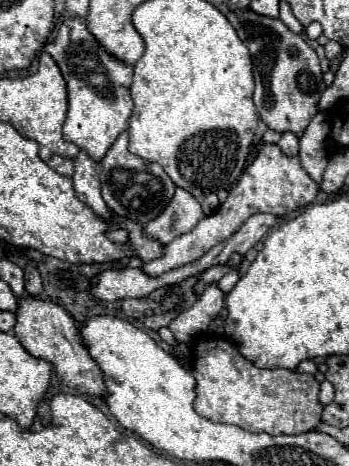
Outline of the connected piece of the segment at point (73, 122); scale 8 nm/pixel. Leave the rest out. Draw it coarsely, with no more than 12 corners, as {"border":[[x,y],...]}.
{"border":[[65,17],[63,139],[101,161],[129,127],[133,67]]}

